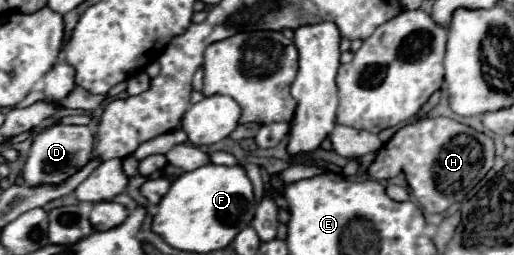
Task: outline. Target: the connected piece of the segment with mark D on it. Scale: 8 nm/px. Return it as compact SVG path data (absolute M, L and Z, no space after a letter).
M54 124L34 136L26 164L22 168L24 182L28 186L42 186L42 184L58 186L88 164L88 160L92 158L92 150L94 150L94 134L88 126Z

